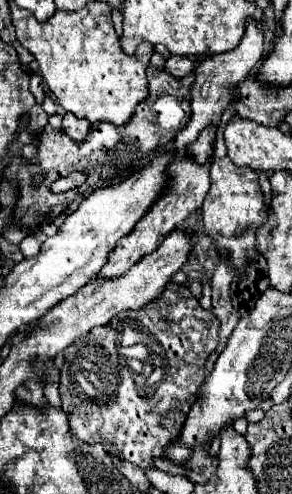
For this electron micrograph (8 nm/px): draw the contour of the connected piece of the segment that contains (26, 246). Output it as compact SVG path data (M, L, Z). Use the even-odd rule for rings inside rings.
M31 235L24 238L19 247L25 258L33 257L40 252L39 242L37 242Z

